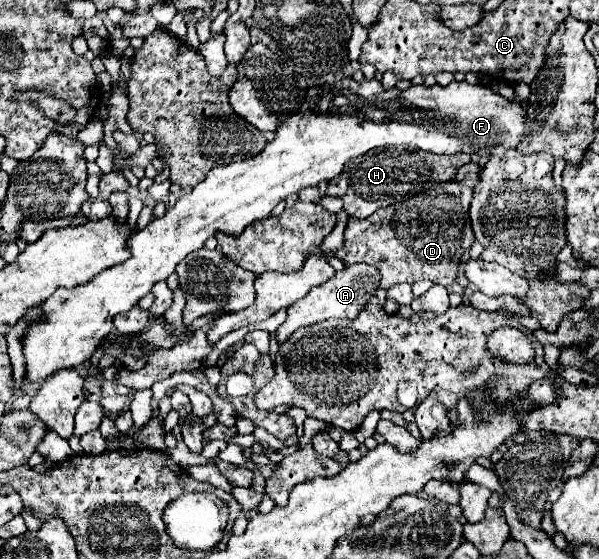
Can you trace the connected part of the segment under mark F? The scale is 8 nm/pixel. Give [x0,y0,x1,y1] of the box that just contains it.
[22,81,526,381]

